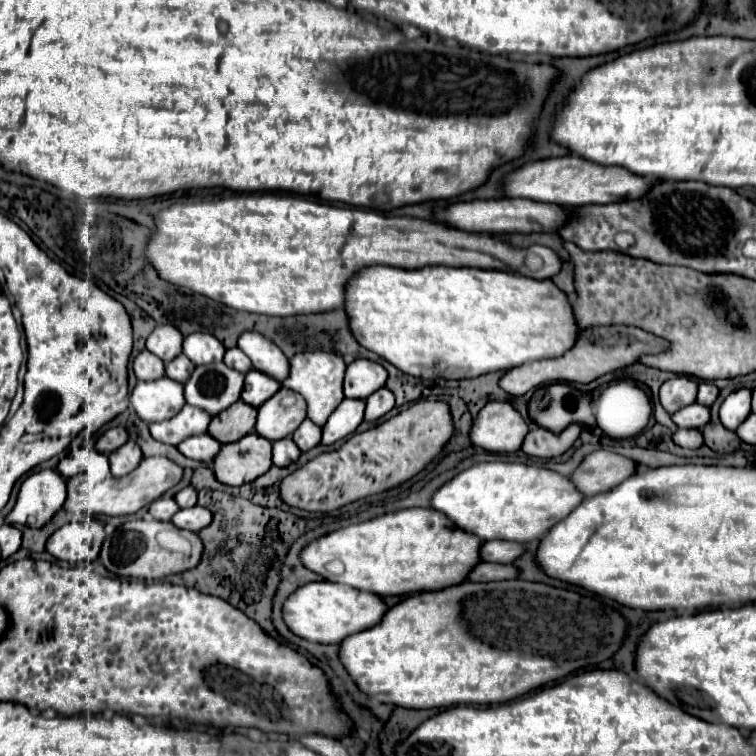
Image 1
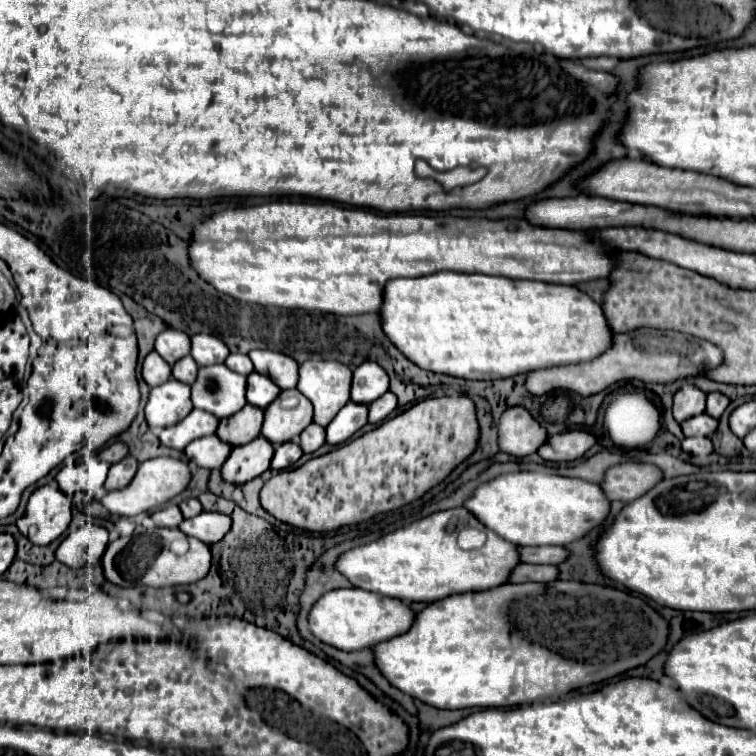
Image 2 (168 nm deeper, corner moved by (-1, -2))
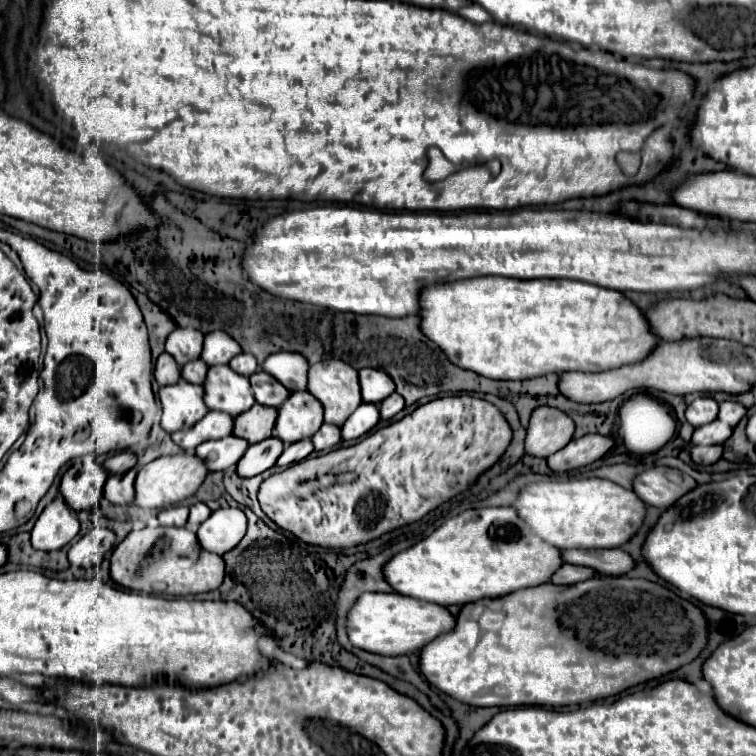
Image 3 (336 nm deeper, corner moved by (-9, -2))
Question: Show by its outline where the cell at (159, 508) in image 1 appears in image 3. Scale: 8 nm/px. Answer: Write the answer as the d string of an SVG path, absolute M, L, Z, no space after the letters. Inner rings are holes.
M172 506L172 508L160 510L158 520L162 526L184 526L188 520L188 508L186 506Z

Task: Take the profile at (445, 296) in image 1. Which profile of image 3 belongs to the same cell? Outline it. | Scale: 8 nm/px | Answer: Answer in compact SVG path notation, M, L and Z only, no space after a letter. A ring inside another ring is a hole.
M476 276L454 282L436 282L428 284L422 294L418 294L418 304L422 334L434 340L434 344L450 356L450 362L492 380L526 380L568 370L602 372L606 368L644 360L656 344L644 314L622 292L576 280Z

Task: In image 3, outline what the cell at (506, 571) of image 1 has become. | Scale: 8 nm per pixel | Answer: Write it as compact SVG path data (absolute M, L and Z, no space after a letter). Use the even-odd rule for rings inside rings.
M564 564L564 566L560 566L560 568L552 574L550 582L554 582L554 584L574 584L574 582L580 582L580 580L590 578L592 574L594 574L594 570L590 570L590 568Z

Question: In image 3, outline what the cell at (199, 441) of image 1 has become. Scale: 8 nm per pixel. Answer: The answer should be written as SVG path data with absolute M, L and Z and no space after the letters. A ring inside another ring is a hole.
M226 436L220 440L202 442L196 448L196 456L200 460L204 460L204 464L210 472L216 472L216 470L228 470L228 468L236 466L236 462L246 452L246 448L248 448L246 440L242 440L238 436Z

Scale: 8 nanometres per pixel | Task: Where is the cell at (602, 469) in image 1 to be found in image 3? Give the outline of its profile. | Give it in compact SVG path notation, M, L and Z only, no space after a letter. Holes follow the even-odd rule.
M654 466L632 480L632 490L642 498L644 504L656 506L656 508L668 508L668 504L674 504L680 496L684 496L688 490L696 486L696 480L688 474L668 468L668 466Z

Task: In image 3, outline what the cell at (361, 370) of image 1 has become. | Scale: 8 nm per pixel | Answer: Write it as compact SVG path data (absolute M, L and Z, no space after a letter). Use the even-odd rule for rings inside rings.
M362 368L360 370L360 388L362 388L364 402L380 404L384 398L388 398L394 392L394 382L382 370Z

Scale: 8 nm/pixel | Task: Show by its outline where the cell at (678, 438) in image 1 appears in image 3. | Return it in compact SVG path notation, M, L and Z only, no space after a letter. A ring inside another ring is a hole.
M692 446L690 454L696 464L708 466L708 464L714 464L716 460L722 458L722 446Z

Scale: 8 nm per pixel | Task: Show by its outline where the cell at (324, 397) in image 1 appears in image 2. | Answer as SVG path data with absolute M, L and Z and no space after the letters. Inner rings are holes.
M308 360L300 366L298 390L314 406L314 422L328 426L340 408L350 402L352 372L334 360Z

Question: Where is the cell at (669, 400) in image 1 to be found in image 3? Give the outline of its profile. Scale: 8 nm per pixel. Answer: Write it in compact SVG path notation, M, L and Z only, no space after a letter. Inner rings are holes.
M710 396L696 398L696 400L686 408L686 420L688 420L694 428L716 420L716 416L718 416L718 402L712 400Z

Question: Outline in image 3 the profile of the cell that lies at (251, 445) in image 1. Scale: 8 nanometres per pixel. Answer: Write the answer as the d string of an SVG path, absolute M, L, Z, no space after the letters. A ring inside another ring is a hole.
M274 436L262 440L262 442L250 444L248 450L244 452L244 456L240 458L238 466L236 466L238 476L250 478L250 476L262 474L264 470L268 470L268 468L272 468L276 464L282 450L284 450L282 440L278 440Z

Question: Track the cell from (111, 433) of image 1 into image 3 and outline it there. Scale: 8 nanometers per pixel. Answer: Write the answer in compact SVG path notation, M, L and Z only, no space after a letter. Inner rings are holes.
M124 450L124 452L118 452L114 456L110 456L106 462L104 462L104 468L110 472L110 474L124 474L128 472L130 468L136 466L136 454L130 452L130 450Z

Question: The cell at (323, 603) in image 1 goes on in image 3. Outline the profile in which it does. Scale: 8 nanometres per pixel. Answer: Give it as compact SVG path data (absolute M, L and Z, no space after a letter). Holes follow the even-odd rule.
M396 592L390 594L362 594L356 604L352 604L346 616L346 634L352 646L382 654L382 656L400 656L418 652L434 636L450 630L454 626L454 616L438 604L422 602L418 598L408 598Z

